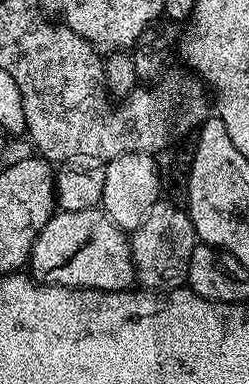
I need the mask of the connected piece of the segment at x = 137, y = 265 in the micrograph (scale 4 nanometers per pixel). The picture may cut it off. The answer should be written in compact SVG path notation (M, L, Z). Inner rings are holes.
M167 199L158 200L148 211L148 219L129 234L130 250L134 256L134 275L137 284L146 291L181 289L186 285L188 263L196 244L194 224L185 208L177 209Z

